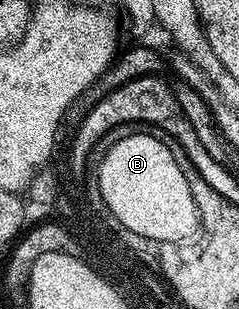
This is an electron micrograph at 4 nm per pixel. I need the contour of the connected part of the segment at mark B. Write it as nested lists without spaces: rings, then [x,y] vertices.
[[[125,136],[116,142],[97,165],[96,177],[108,210],[133,233],[171,242],[185,242],[198,235],[198,203],[188,190],[188,178],[156,136]]]

